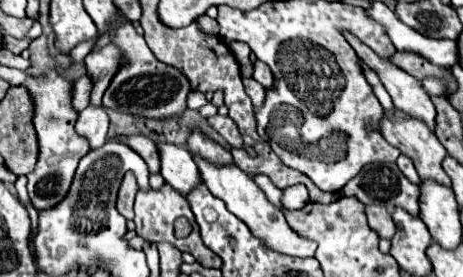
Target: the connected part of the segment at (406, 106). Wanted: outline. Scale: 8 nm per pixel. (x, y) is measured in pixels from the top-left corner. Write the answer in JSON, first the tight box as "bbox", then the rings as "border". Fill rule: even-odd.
{"bbox":[345,33,437,131],"border":[[[345,33],[345,37],[349,39],[351,47],[357,49],[357,55],[363,59],[363,63],[369,65],[379,75],[379,79],[385,85],[387,93],[391,95],[395,107],[413,119],[425,121],[425,125],[431,131],[435,131],[435,115],[437,115],[435,105],[431,103],[429,95],[423,91],[421,83],[417,79],[413,79],[411,75],[403,73],[401,69],[397,69],[395,65],[391,65],[389,61],[381,59],[367,45],[361,45],[361,41],[357,37],[353,37],[349,33]]]}

